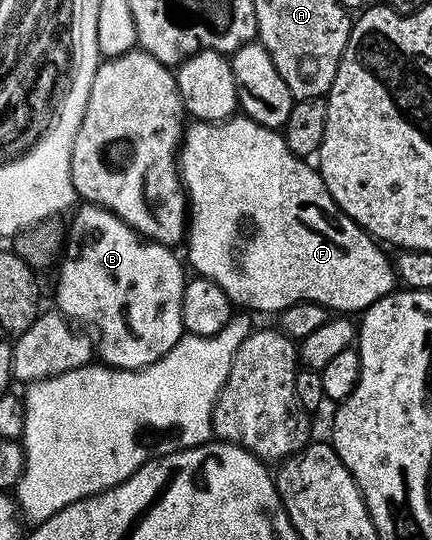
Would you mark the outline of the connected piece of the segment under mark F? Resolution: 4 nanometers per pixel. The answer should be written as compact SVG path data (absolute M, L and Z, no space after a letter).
M234 114L227 120L199 120L190 123L184 129L181 147L179 149L179 171L181 183L185 185L185 194L188 200L187 208L187 235L184 237L184 247L189 247L188 267L194 268L196 275L202 280L214 280L227 294L229 301L238 309L255 312L273 312L280 314L283 309L292 304L298 304L304 300L310 300L321 304L327 310L337 314L360 314L366 308L371 307L379 298L389 295L398 287L399 277L395 271L394 261L388 256L386 249L378 241L374 240L368 232L353 221L351 217L339 207L331 198L327 186L323 182L320 171L309 165L308 159L296 156L289 149L284 135L278 129L268 128L259 122L255 122L250 116Z

